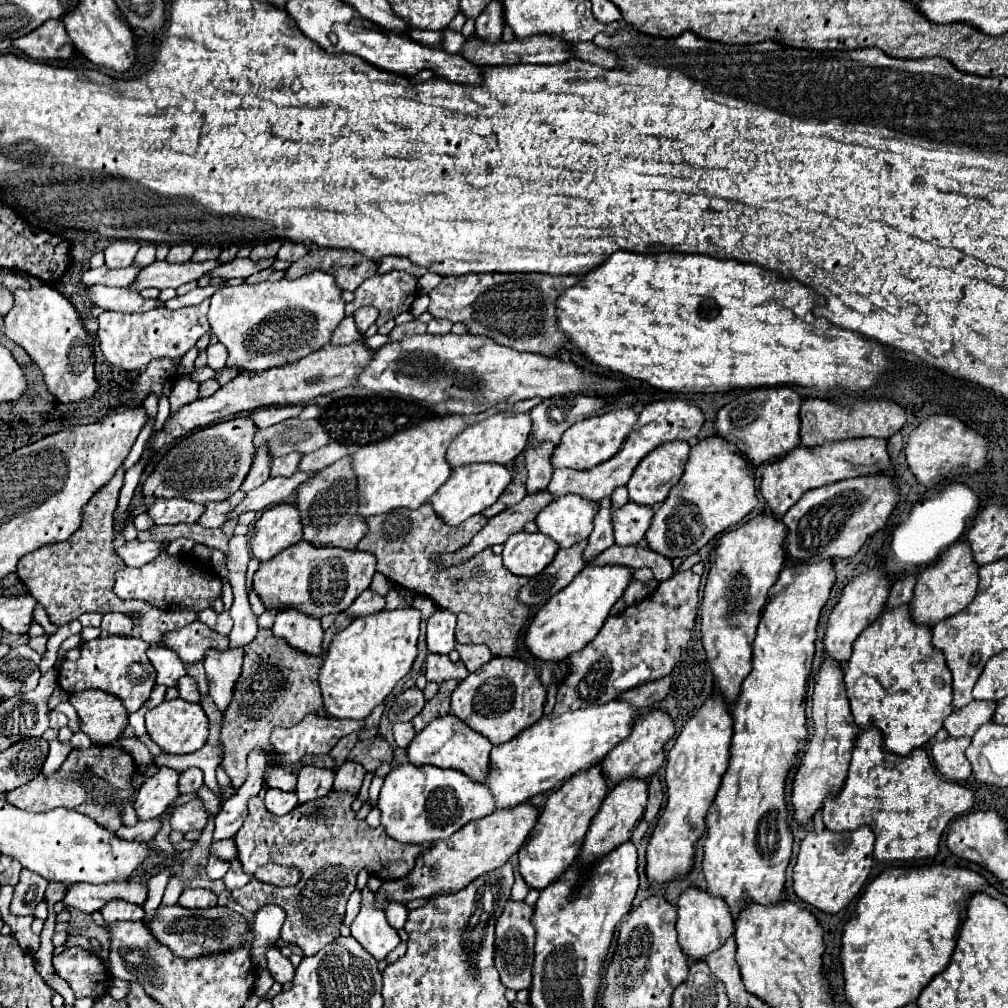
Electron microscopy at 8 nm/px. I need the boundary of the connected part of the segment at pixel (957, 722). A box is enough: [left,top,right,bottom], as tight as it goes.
[944,700,996,736]

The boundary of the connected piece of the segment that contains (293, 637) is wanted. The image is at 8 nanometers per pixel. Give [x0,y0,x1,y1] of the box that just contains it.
[274,610,322,654]

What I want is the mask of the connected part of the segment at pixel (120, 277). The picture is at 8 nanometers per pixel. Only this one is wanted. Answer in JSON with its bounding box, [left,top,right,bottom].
[80,266,140,286]

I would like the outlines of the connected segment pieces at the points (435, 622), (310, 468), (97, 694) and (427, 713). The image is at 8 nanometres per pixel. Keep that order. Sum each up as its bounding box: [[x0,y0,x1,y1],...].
[[426,608,456,654],[298,442,348,472],[70,690,128,744],[412,680,458,732]]

